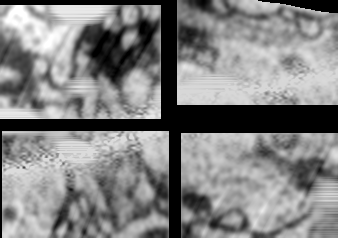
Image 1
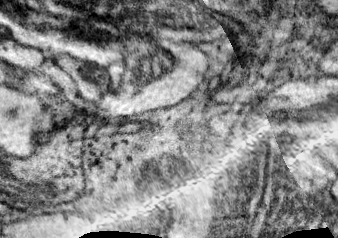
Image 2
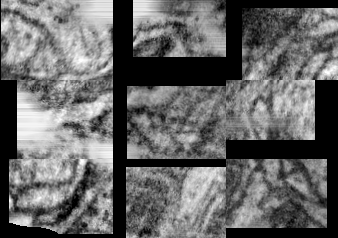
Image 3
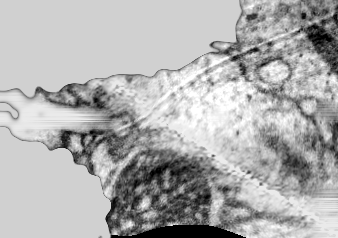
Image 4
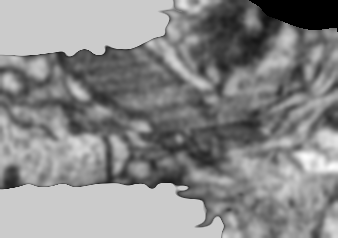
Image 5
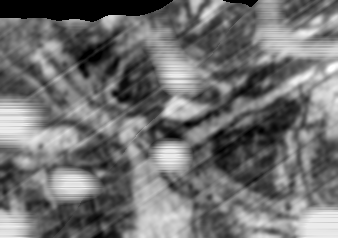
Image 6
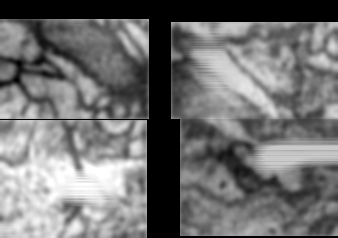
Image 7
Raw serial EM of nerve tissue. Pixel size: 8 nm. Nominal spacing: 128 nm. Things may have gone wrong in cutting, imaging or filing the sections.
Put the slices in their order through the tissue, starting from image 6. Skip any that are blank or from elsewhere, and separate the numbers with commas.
6, 2, 3, 5, 7, 1, 4

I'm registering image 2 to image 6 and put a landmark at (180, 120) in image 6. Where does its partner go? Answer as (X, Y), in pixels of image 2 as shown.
(201, 84)

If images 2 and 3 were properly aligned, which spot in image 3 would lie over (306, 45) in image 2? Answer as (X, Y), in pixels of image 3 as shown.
(312, 36)

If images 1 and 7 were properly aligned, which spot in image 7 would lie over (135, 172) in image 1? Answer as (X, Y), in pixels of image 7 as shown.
(133, 160)

